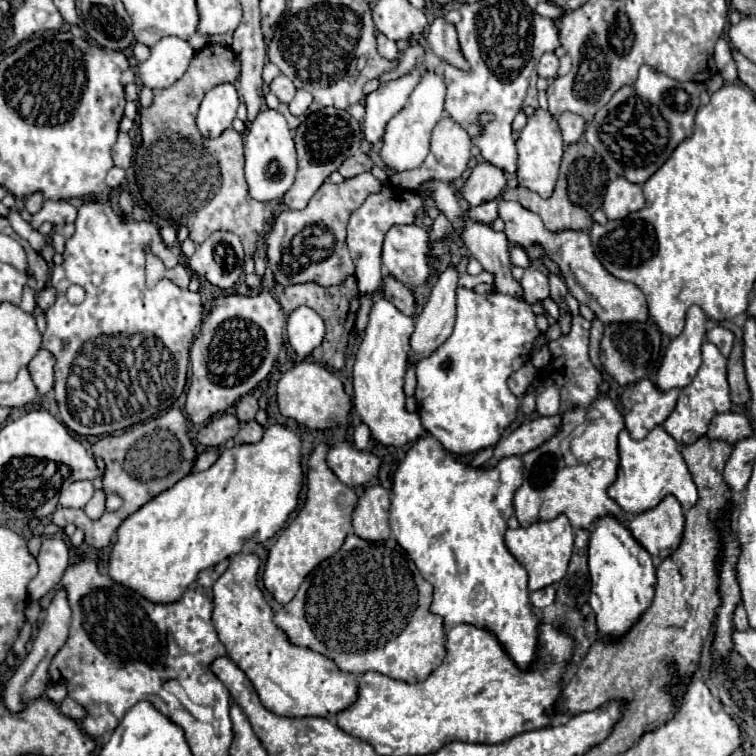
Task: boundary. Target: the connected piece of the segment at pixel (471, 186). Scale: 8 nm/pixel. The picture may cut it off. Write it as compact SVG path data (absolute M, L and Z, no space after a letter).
M488 162L476 164L468 176L468 180L462 186L462 196L468 202L468 206L480 206L488 200L500 198L502 190L506 188L506 176L500 174L494 166L488 166Z

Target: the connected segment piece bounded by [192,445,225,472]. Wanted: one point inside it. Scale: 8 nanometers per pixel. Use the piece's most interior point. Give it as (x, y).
(206, 459)

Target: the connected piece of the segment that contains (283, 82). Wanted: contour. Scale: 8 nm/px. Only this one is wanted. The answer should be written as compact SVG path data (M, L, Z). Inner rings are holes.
M280 74L280 78L276 78L276 82L270 84L270 92L274 92L280 102L288 104L294 98L294 94L296 94L296 86L292 84L290 78L286 78L284 74Z

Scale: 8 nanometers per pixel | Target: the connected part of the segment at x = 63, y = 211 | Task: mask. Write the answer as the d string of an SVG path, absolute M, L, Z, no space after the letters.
M46 200L42 210L38 214L32 216L30 224L34 230L40 228L42 222L52 222L52 224L66 224L66 222L74 222L76 220L76 206L72 206L66 200Z

